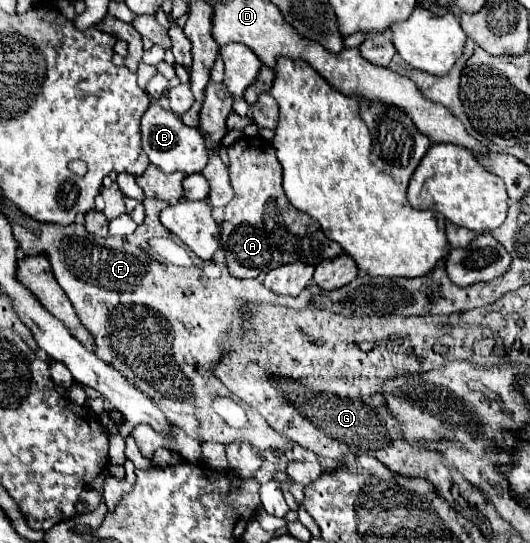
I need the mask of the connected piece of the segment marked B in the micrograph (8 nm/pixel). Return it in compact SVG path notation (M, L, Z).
M152 103L142 117L142 149L148 155L150 163L160 167L164 173L202 173L208 161L208 149L204 145L200 129L184 125L178 115L174 115L172 111L164 111L160 103Z

